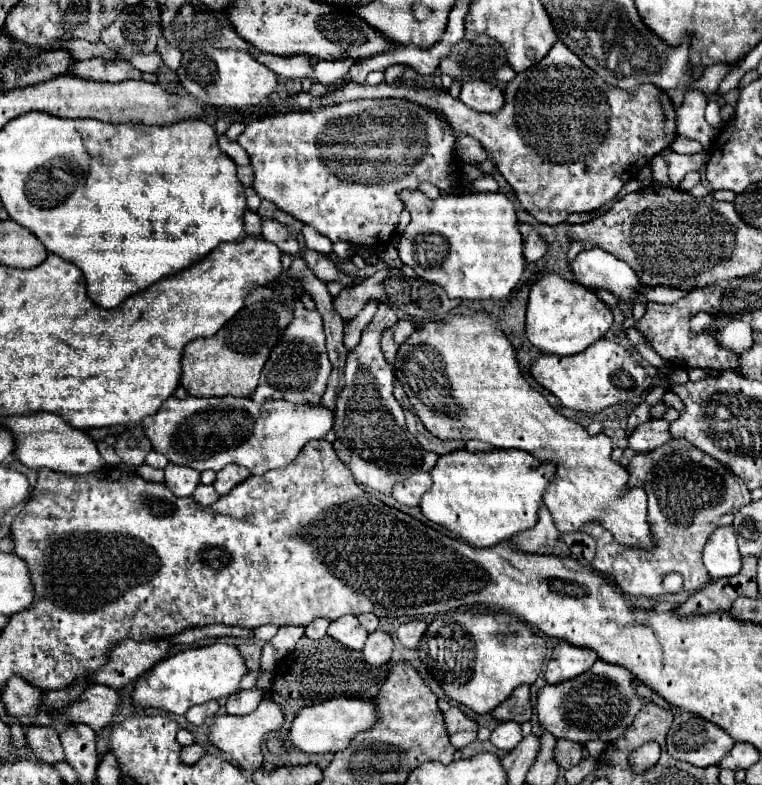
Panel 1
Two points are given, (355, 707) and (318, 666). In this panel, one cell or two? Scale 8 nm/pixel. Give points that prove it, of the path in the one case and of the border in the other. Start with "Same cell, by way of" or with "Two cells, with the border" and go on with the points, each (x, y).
Two cells, with the border (288, 734), (294, 718), (296, 718), (297, 713), (302, 708), (325, 702), (330, 698), (339, 698), (340, 696), (375, 699)

